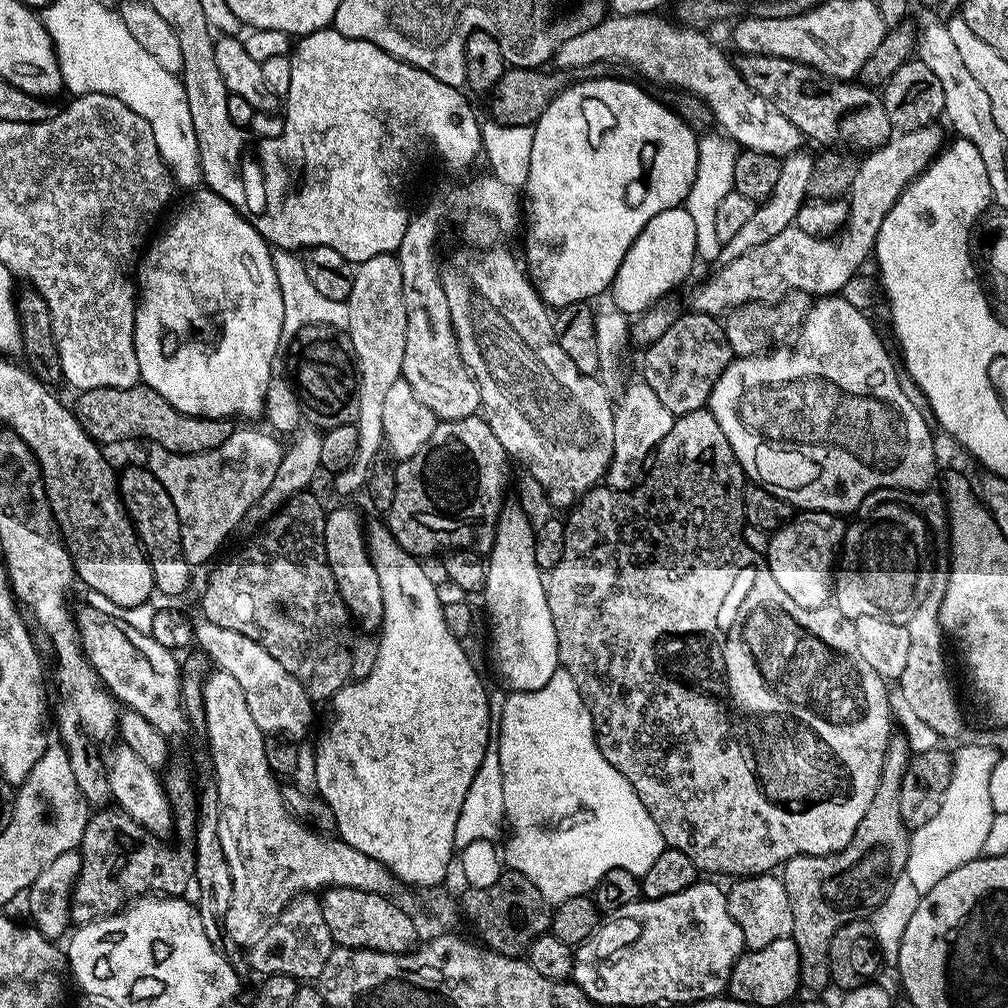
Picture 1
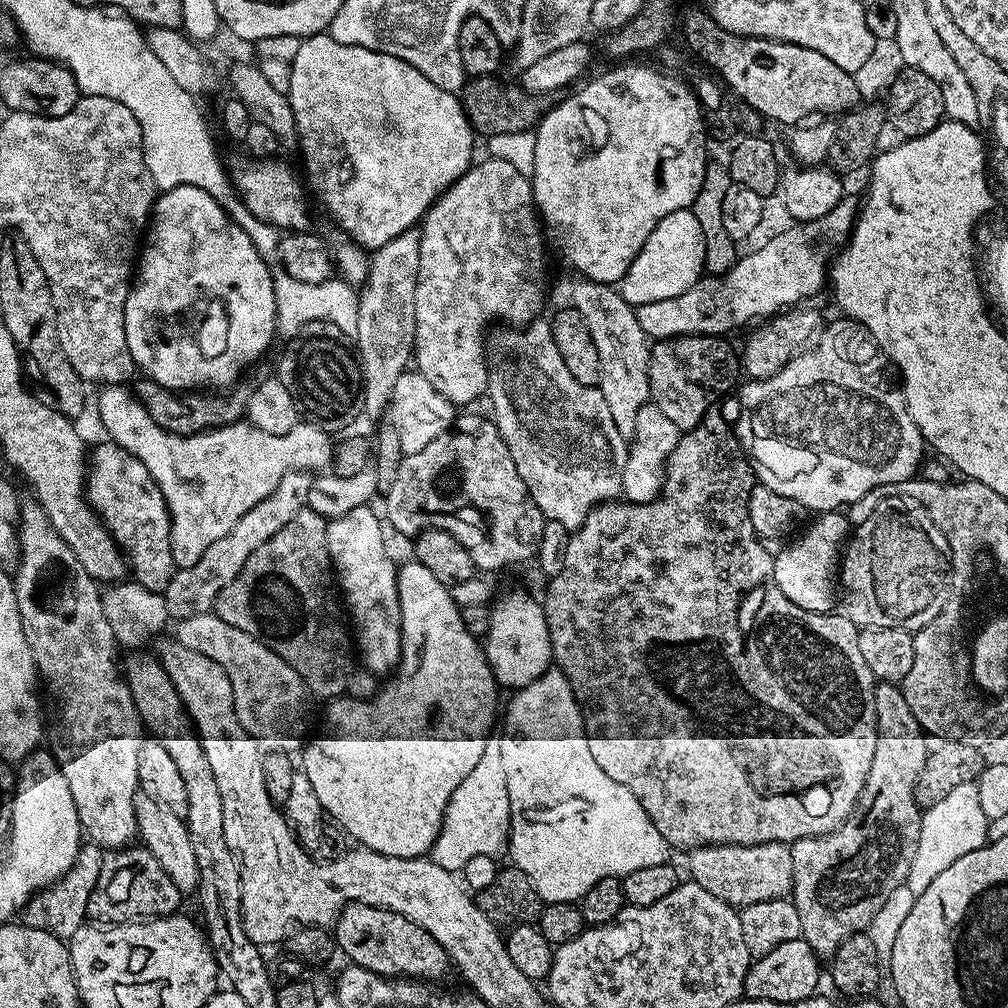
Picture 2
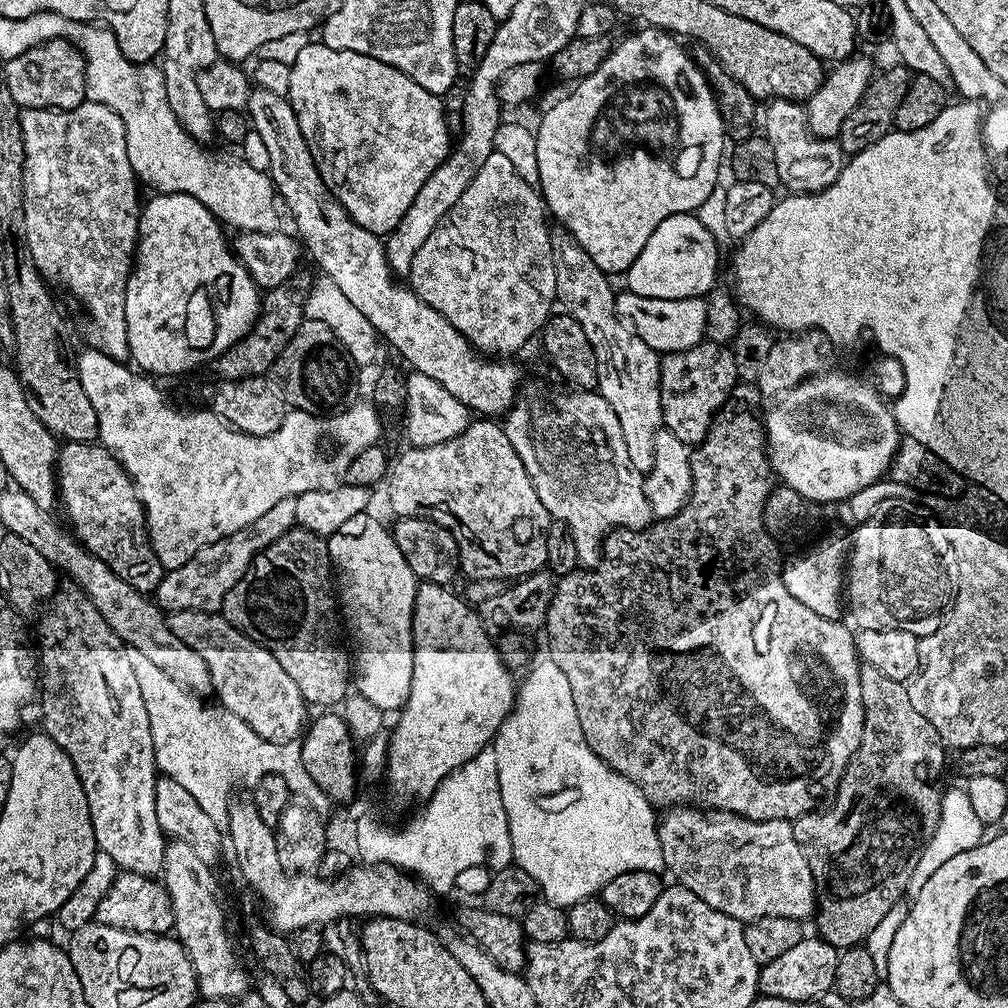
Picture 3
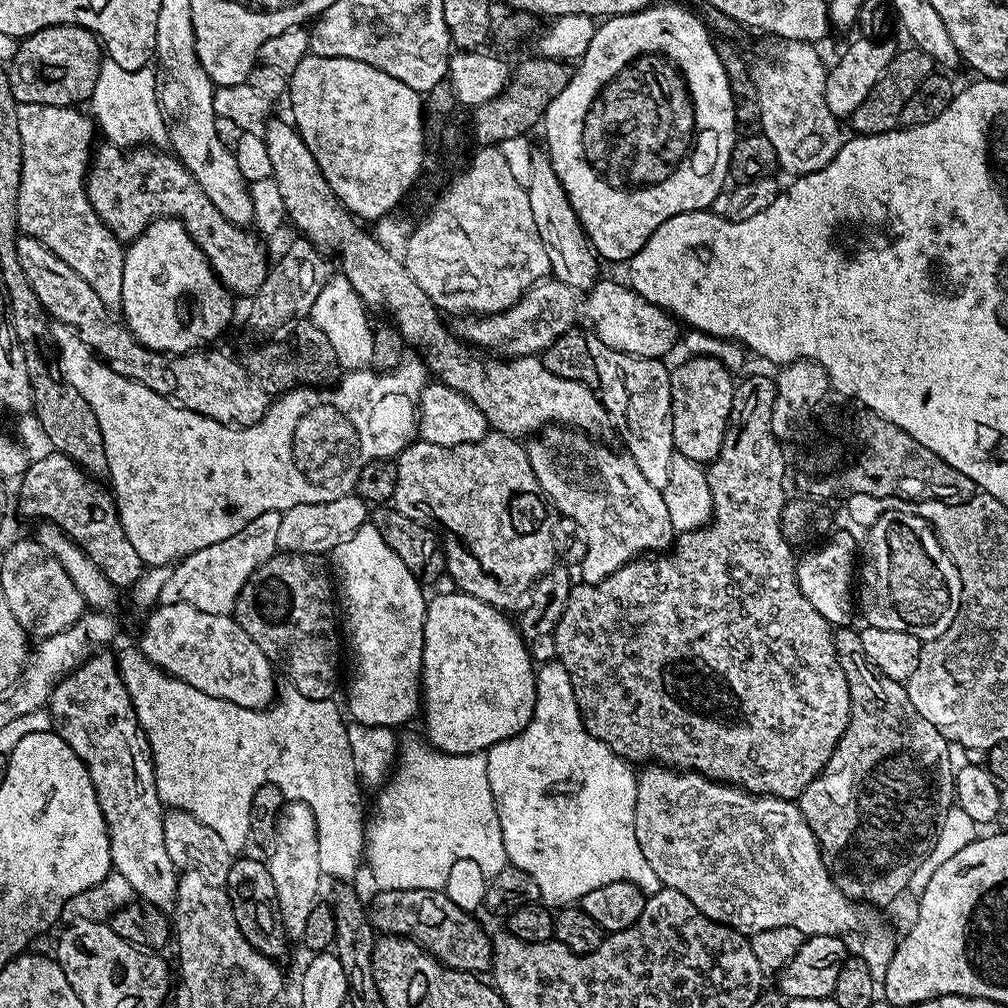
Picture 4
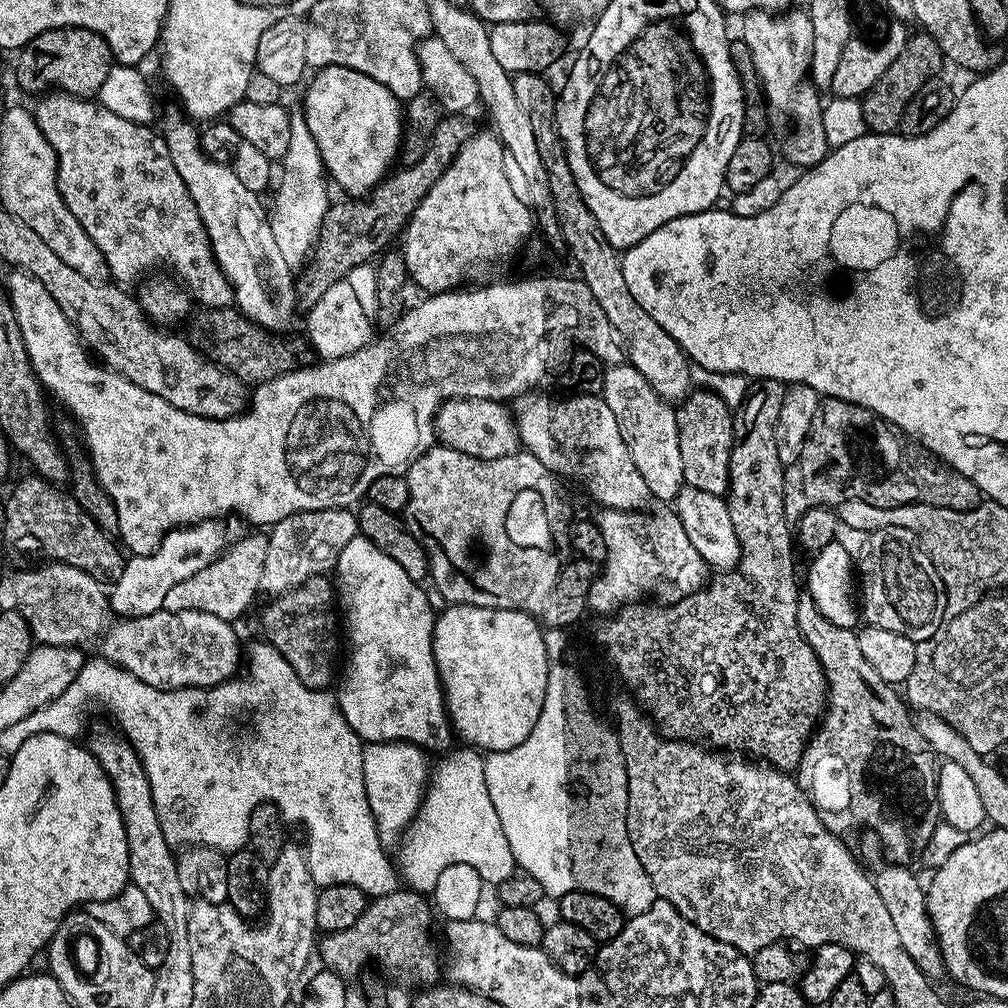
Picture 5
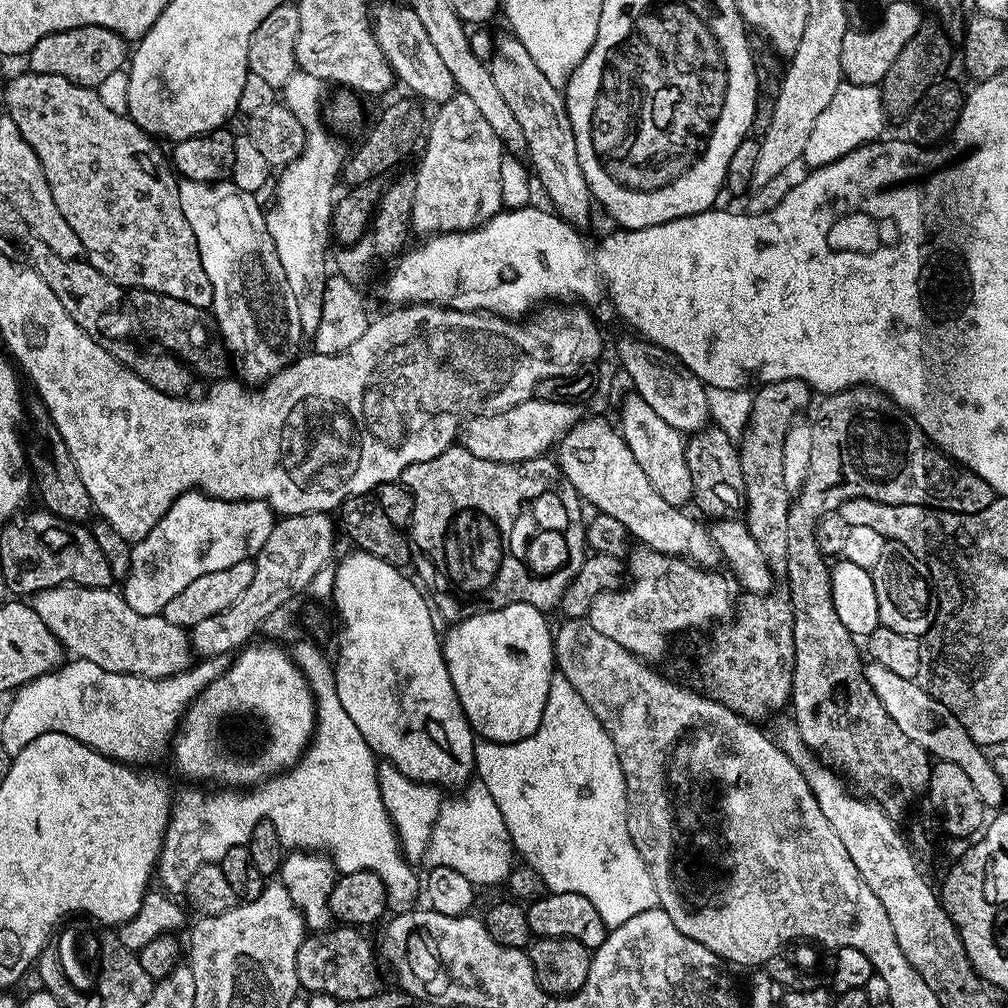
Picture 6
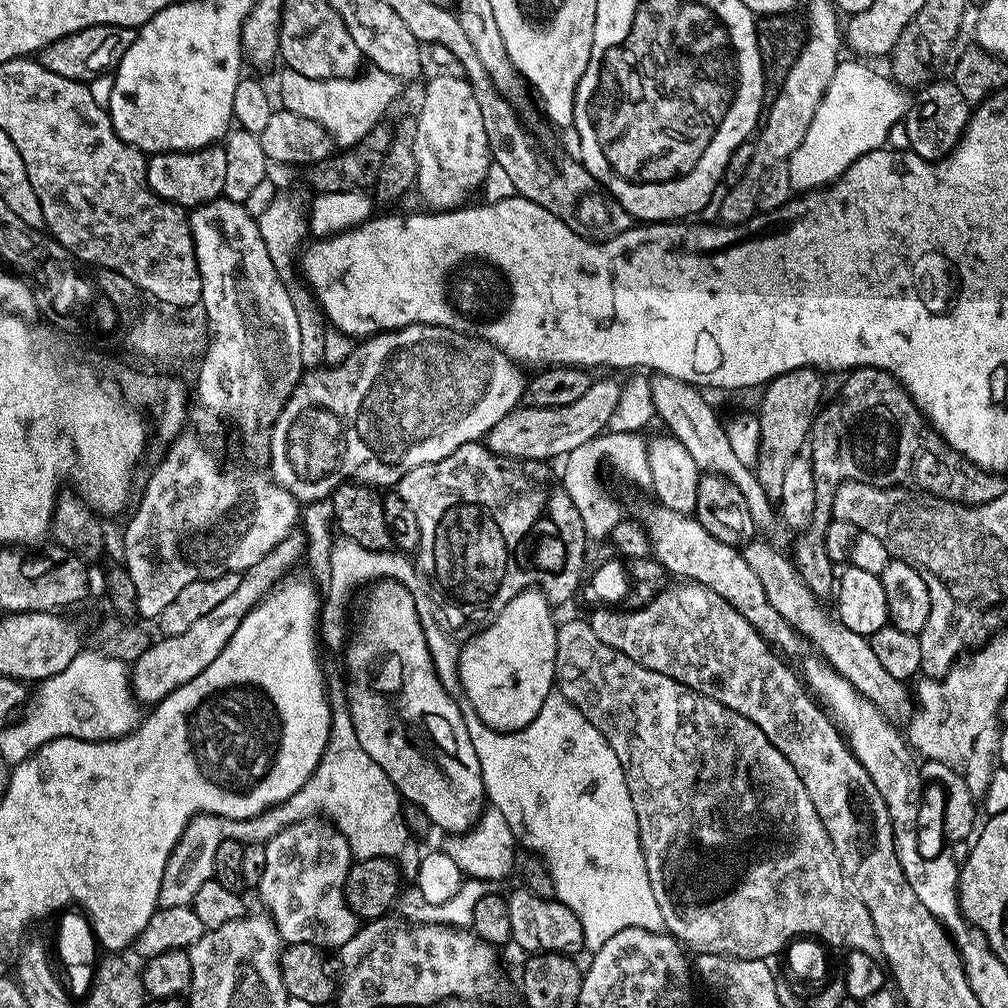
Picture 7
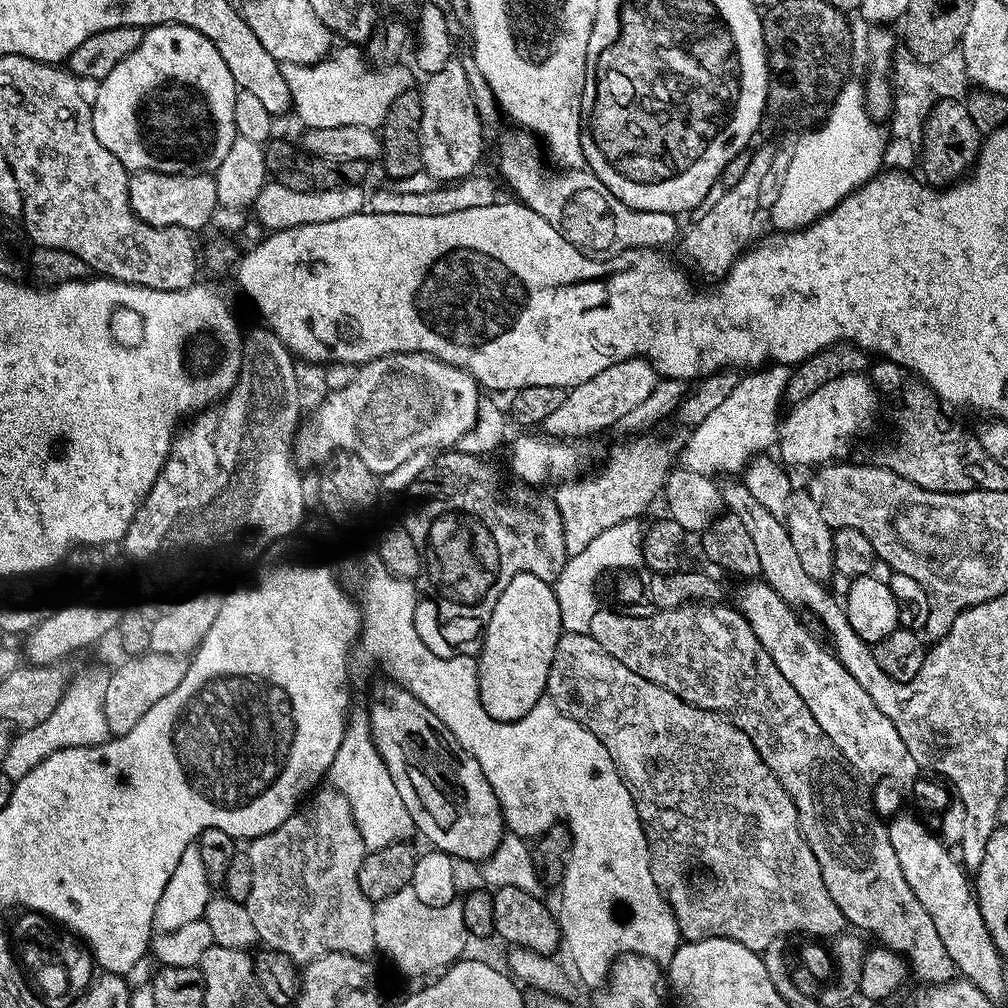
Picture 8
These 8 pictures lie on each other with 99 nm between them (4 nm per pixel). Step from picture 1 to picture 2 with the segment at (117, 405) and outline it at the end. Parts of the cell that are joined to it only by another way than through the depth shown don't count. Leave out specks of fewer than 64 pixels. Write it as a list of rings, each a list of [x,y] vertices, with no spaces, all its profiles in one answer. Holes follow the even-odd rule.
[[[147,378],[138,380],[135,381],[136,388],[134,387],[136,399],[148,411],[150,418],[154,418],[154,422],[158,422],[158,426],[166,430],[169,436],[196,436],[200,432],[241,423],[245,419],[250,402],[248,382],[237,383],[231,390],[220,390],[215,394],[208,390],[192,390],[183,400],[179,391],[163,388],[158,382]]]

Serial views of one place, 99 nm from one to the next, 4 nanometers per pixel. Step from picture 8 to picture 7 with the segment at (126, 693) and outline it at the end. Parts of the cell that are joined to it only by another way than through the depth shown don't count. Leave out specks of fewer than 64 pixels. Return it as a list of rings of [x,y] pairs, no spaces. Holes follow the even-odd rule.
[[[292,531],[286,538],[282,538],[282,542],[278,542],[278,546],[274,546],[274,550],[270,550],[270,554],[266,554],[266,558],[262,558],[262,562],[254,562],[254,566],[250,566],[241,575],[238,590],[234,590],[234,594],[230,594],[226,602],[221,602],[215,610],[210,610],[210,614],[198,618],[198,622],[194,622],[186,630],[186,634],[164,636],[157,644],[156,641],[149,643],[147,651],[130,668],[133,697],[141,705],[155,706],[174,690],[190,682],[190,678],[198,678],[198,674],[202,674],[202,670],[206,670],[206,666],[210,666],[210,662],[214,662],[214,658],[222,654],[226,642],[234,638],[234,630],[238,630],[242,618],[246,618],[249,610],[285,579],[286,574],[295,569],[292,567],[296,563],[300,564],[305,559],[305,545],[303,531]]]

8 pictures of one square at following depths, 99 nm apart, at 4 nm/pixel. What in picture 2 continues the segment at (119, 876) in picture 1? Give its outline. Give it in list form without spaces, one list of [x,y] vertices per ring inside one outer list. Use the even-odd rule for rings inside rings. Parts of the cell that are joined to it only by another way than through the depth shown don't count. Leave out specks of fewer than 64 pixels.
[[[125,846],[105,851],[102,874],[98,874],[94,894],[90,894],[88,920],[100,926],[111,926],[136,922],[141,918],[170,916],[181,911],[180,900],[182,893],[178,886],[174,886],[170,874],[162,870],[158,858],[154,858],[148,848]]]

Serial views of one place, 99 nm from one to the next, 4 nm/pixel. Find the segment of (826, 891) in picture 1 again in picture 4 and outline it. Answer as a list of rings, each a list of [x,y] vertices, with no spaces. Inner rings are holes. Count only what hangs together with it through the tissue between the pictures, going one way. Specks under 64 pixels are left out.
[[[837,627],[834,639],[836,657],[850,686],[850,718],[824,771],[806,786],[798,803],[838,890],[864,906],[892,904],[907,893],[914,870],[930,854],[938,838],[946,810],[953,807],[954,763],[948,757],[950,741],[914,710],[914,702],[910,702],[908,689],[901,681],[886,678],[873,668],[864,656],[862,638],[855,627]]]

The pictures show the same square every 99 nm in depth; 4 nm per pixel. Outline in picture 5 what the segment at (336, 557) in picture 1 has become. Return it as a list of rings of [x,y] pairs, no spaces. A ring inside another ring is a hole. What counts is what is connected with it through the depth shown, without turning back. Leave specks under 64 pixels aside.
[[[361,534],[342,546],[342,554],[336,559],[334,584],[338,589],[339,607],[341,604],[348,608],[348,665],[345,668],[343,665],[338,691],[340,709],[348,725],[364,742],[402,740],[424,750],[451,749],[454,733],[448,723],[444,691],[440,688],[440,675],[432,649],[434,611],[422,590],[424,588],[412,581],[398,562]]]

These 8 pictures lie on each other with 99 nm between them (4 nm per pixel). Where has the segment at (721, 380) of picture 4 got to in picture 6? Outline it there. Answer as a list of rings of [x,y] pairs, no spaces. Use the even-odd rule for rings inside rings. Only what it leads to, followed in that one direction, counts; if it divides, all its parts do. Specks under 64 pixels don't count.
[[[705,426],[691,433],[684,445],[686,466],[690,466],[690,482],[694,504],[711,518],[736,518],[745,511],[744,475],[740,465],[740,449],[721,428]]]

